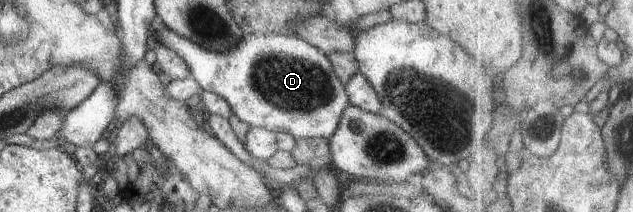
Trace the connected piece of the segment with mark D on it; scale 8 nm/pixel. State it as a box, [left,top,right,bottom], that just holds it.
[149,18,350,140]

